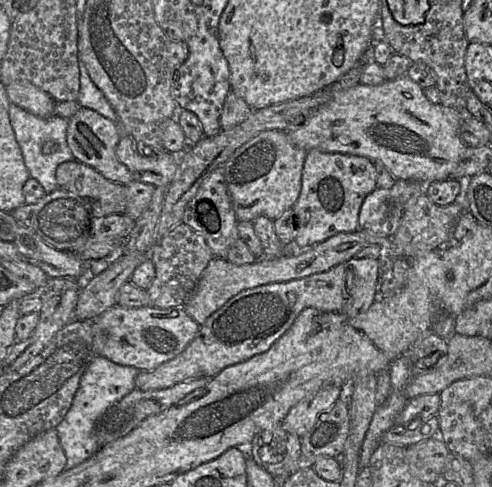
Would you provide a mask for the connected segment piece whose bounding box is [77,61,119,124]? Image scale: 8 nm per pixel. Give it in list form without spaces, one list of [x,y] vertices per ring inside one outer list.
[[[82,61],[79,66],[79,93],[78,102],[81,107],[91,109],[101,116],[119,123],[118,117],[103,92],[93,83]]]

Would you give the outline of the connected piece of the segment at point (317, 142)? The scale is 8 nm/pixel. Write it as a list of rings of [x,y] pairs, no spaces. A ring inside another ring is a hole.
[[[405,74],[379,85],[359,83],[336,93],[307,123],[288,132],[288,136],[306,151],[318,149],[366,157],[382,163],[397,180],[428,184],[449,179],[458,165],[466,147],[460,138],[463,114],[430,102],[423,88]]]

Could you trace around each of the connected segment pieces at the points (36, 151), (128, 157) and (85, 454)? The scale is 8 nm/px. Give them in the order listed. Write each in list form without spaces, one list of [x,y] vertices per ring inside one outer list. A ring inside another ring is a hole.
[[[13,103],[9,104],[8,114],[30,177],[40,183],[46,194],[53,192],[58,187],[56,182],[57,167],[61,163],[74,160],[72,151],[67,143],[69,119],[55,115],[50,118],[41,118]],[[47,141],[55,141],[58,145],[58,149],[54,153],[48,155],[42,152],[42,146]]]
[[[123,134],[116,146],[119,161],[127,167],[133,181],[167,188],[175,177],[180,154],[169,151],[143,156],[138,152],[137,142],[128,134]]]
[[[95,356],[84,374],[65,417],[55,427],[61,447],[65,453],[65,469],[71,469],[90,458],[99,445],[94,434],[97,419],[113,404],[135,389],[135,378],[139,371],[132,366],[118,365],[107,358]]]

